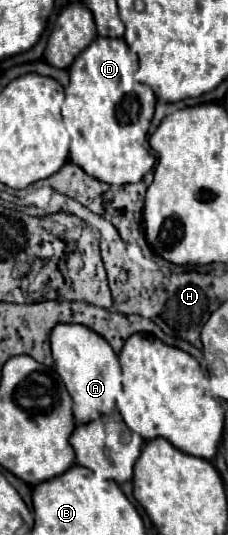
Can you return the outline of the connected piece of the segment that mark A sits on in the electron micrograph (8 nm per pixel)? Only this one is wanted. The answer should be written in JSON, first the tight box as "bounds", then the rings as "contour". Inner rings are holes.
{"bounds":[51,324,123,424],"contour":[[[57,324],[51,332],[51,348],[53,348],[53,360],[55,360],[55,370],[61,376],[61,380],[65,382],[67,392],[73,398],[73,416],[77,424],[87,424],[97,420],[103,414],[111,414],[114,410],[119,412],[117,400],[121,398],[123,392],[123,370],[121,370],[121,362],[119,355],[111,350],[111,346],[95,332],[91,332],[89,328],[81,326],[81,324]]]}

